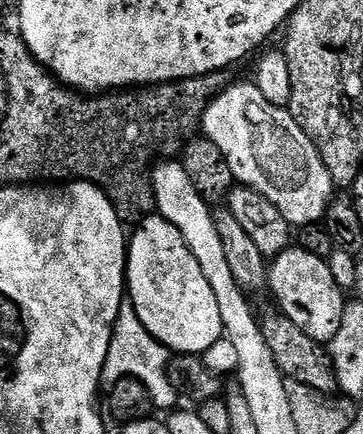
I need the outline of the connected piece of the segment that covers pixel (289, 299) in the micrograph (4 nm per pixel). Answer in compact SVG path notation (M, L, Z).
M300 247L283 250L278 257L272 258L269 265L267 289L270 294L273 292L273 297L277 300L276 308L312 341L328 343L333 340L339 331L341 317L345 314L347 298L339 283L335 283L335 275L331 275L331 267L326 258L311 255L311 251Z

